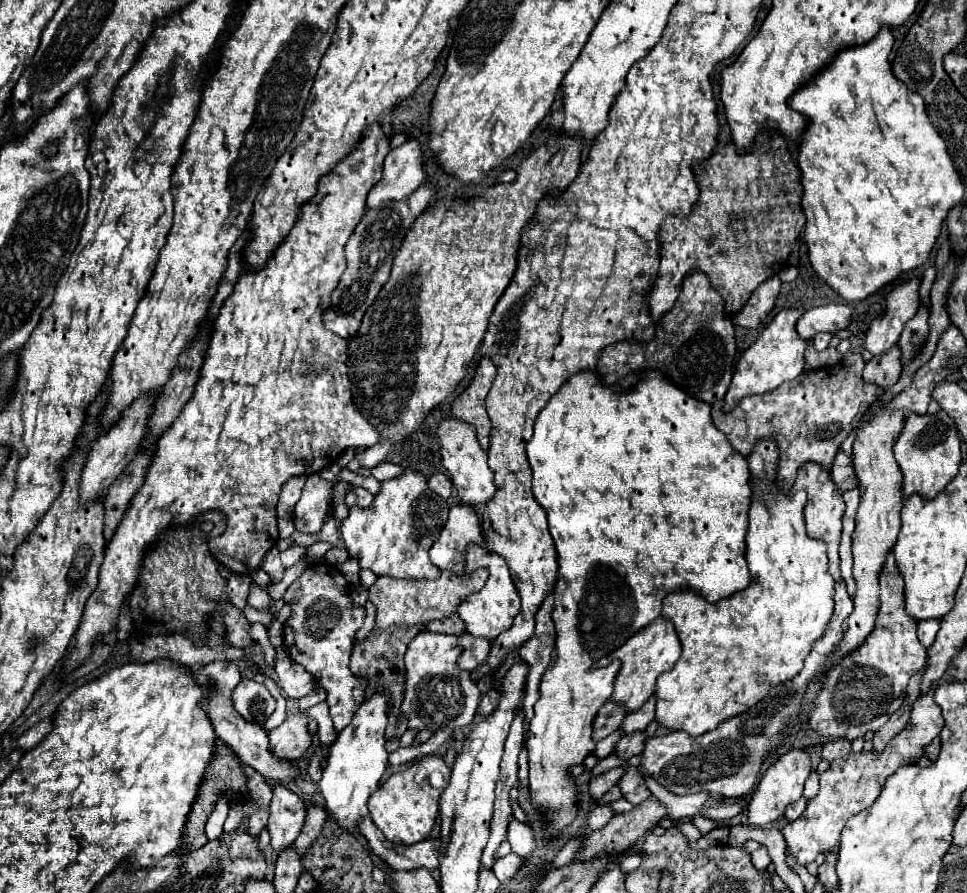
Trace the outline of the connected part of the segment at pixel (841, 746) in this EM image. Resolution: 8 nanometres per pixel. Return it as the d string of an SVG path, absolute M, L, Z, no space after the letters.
M832 740L824 746L822 750L822 760L828 760L828 762L834 762L836 758L844 758L848 756L852 750L852 742L850 740Z

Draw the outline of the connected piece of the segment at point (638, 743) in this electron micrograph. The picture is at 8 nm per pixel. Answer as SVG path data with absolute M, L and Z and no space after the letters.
M644 732L628 734L628 736L624 736L624 738L618 742L616 754L618 754L620 758L626 758L626 760L628 760L628 758L632 758L632 756L636 756L636 754L642 754L644 742L646 742L646 734L644 734Z

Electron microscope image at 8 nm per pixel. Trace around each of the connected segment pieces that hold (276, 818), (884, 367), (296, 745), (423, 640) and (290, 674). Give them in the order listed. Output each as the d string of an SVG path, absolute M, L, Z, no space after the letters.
M274 784L272 792L274 796L270 802L270 818L266 828L272 838L272 848L276 852L282 852L286 846L294 844L302 830L306 820L306 804L286 786Z
M894 346L894 350L886 350L882 358L872 358L864 368L864 378L868 382L878 384L878 388L886 390L894 386L902 374L902 350Z
M294 714L288 716L278 728L268 732L270 748L278 758L286 758L290 762L302 758L306 750L312 746L312 734L308 730L308 716Z
M420 632L406 650L406 684L404 684L404 702L402 714L410 718L410 728L416 730L458 730L468 726L476 714L480 702L480 690L472 680L470 672L458 668L458 656L462 654L462 646L458 644L458 636L454 634L438 634L438 632Z
M276 658L276 664L274 664L274 676L276 680L280 678L278 686L282 688L282 692L288 696L288 698L302 698L306 696L316 680L310 672L306 672L300 664L296 664L294 660L290 658L284 658L284 660L278 660Z

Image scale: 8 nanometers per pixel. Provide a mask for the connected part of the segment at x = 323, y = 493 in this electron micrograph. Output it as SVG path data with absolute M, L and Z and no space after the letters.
M318 474L306 478L306 486L294 510L294 524L298 532L312 534L322 528L330 496L332 496L332 482L322 480Z

